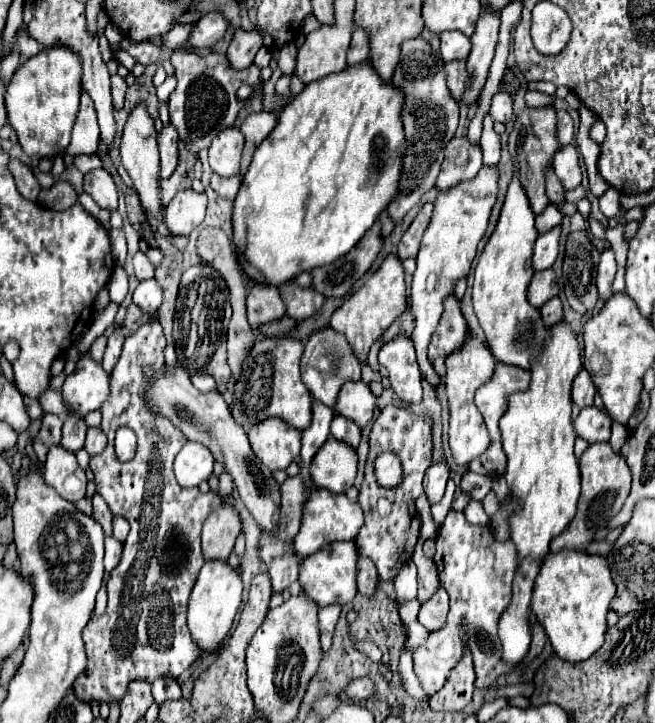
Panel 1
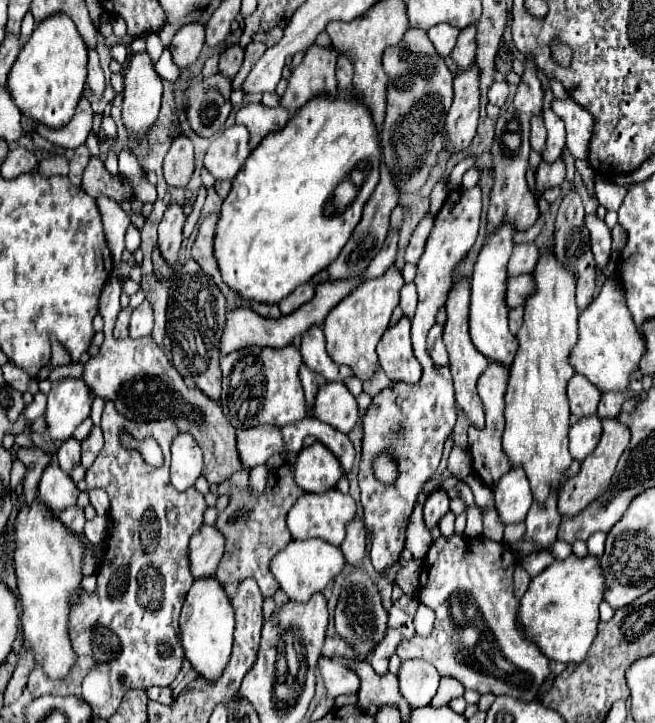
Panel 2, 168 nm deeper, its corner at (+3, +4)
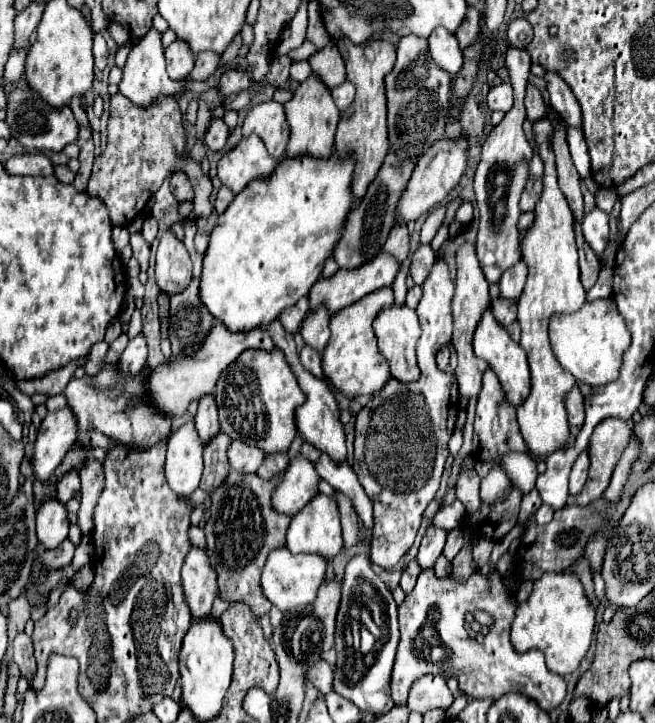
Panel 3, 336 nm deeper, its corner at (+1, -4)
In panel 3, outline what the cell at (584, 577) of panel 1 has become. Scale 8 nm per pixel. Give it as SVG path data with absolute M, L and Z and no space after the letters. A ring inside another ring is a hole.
M550 571L544 573L538 581L534 581L526 605L518 603L512 621L512 645L518 653L530 649L542 651L550 673L568 675L580 667L580 661L588 653L592 645L594 625L596 625L596 609L586 599L578 575L572 575L568 571L564 573Z

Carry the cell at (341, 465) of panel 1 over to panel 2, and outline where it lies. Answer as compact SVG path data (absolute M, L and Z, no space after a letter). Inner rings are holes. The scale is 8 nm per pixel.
M316 441L310 447L304 447L298 453L298 461L294 465L294 479L308 493L324 493L342 479L342 465L326 445Z

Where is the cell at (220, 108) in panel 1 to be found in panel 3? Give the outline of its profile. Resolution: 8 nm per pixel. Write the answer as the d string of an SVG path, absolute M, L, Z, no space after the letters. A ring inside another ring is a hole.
M212 119L210 127L206 131L206 145L208 145L208 149L220 151L226 145L228 135L230 135L230 131L228 131L226 123L222 119Z

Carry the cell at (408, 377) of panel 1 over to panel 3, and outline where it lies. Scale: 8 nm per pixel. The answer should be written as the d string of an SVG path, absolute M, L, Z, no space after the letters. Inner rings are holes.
M390 305L384 307L376 321L374 321L374 333L378 339L378 349L380 353L386 357L388 365L390 365L390 373L394 379L402 381L402 383L414 383L420 377L420 369L416 363L416 343L420 339L420 323L418 323L418 315L414 309L406 307L406 305Z

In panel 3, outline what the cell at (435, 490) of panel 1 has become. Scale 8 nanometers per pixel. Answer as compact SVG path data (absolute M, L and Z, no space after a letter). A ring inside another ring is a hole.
M430 525L428 531L426 531L426 535L424 535L424 539L422 539L422 545L418 549L418 555L416 555L416 561L418 561L418 565L420 565L422 571L434 567L436 559L442 553L444 543L446 543L446 531Z

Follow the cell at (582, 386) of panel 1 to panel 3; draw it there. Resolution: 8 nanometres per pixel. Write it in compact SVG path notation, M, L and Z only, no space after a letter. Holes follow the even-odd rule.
M574 387L572 393L568 393L568 401L564 401L564 403L568 409L568 423L574 427L582 427L582 423L584 423L584 397L578 391L578 387Z

